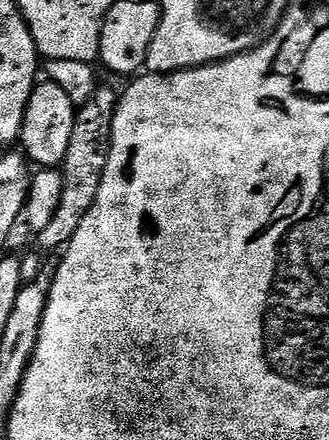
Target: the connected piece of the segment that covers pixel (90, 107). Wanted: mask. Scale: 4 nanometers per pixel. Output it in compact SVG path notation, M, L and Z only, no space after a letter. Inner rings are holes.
M101 83L98 84L93 97L78 108L75 133L63 164L65 190L61 193L61 203L51 223L47 223L47 227L40 230L39 245L42 250L57 249L60 245L61 248L68 246L75 231L79 231L79 223L83 223L83 215L91 211L103 183L103 175L109 162L109 150L113 147L113 116L117 113L118 104L119 89Z

